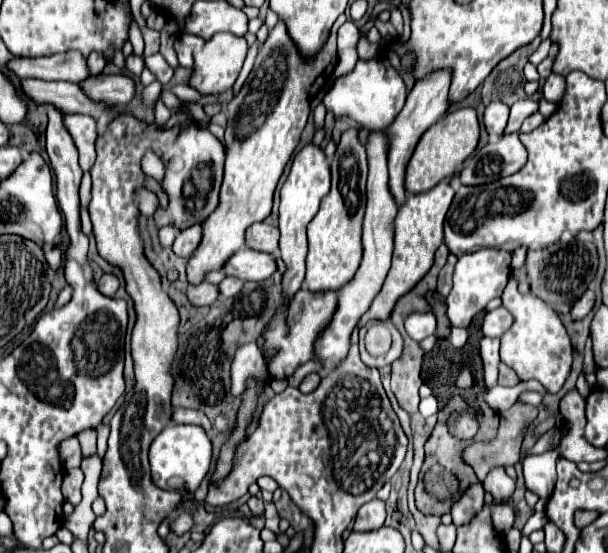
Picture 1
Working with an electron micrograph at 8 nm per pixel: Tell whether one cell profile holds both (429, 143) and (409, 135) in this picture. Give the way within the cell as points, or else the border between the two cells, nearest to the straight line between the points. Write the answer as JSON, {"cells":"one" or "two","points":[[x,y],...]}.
{"cells":"two","points":[[407,164],[413,156],[413,151],[416,149],[419,139],[427,132],[429,127],[432,127],[439,119],[442,119]]}

